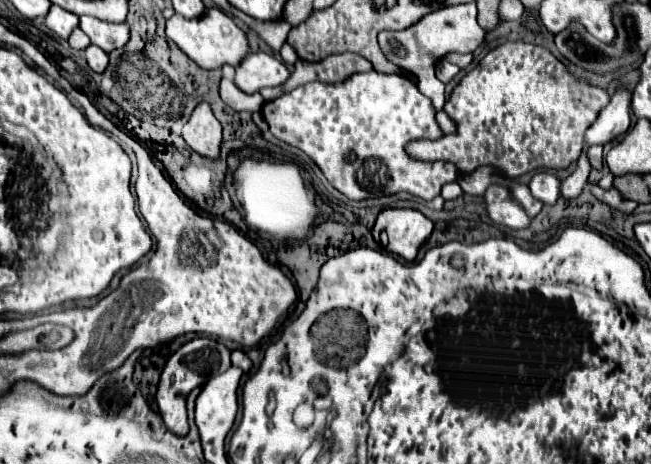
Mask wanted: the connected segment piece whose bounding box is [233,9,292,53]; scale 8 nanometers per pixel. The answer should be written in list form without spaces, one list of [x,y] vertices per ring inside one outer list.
[[[233,9],[233,15],[237,15],[239,19],[243,19],[251,29],[255,29],[259,33],[259,37],[265,41],[275,53],[279,53],[281,45],[287,41],[288,33],[292,26],[285,19],[277,19],[277,21],[259,21],[253,17],[247,17],[241,11]]]

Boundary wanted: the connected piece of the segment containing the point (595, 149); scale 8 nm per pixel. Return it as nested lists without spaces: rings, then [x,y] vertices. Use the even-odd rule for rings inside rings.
[[[595,145],[589,148],[587,152],[588,159],[593,169],[601,170],[603,167],[603,146]]]

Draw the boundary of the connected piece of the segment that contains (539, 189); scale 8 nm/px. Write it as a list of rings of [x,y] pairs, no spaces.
[[[537,173],[531,179],[531,193],[545,205],[555,205],[561,197],[561,181],[553,173]]]

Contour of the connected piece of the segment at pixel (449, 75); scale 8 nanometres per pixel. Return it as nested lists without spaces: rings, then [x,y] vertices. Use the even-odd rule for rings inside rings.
[[[441,60],[437,63],[437,75],[439,75],[439,79],[444,81],[444,83],[450,82],[455,75],[460,71],[459,67],[455,67],[454,64]]]

